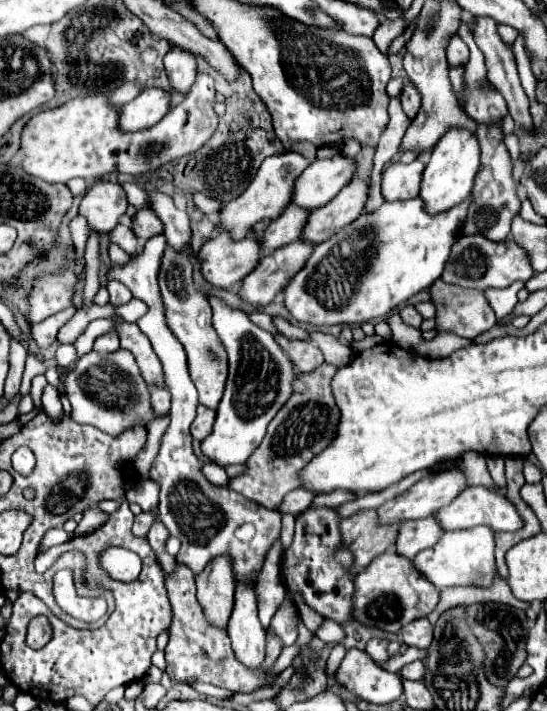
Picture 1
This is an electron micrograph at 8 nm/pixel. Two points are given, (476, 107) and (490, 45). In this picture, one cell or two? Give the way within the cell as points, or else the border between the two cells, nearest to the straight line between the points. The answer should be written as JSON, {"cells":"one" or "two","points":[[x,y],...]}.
{"cells":"two","points":[[473,34],[475,43],[477,43],[477,47],[479,47],[479,49],[483,52],[484,55],[485,65],[487,68],[486,81]]}

